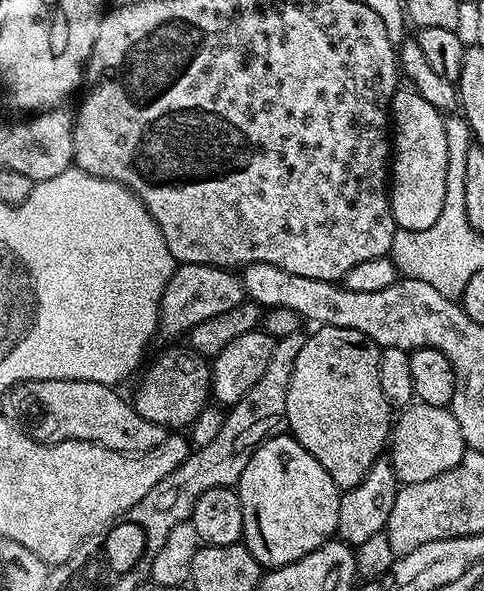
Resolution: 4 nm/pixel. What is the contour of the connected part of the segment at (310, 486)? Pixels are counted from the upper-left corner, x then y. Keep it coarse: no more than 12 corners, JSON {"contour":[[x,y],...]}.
{"contour":[[289,433],[256,448],[236,487],[263,568],[338,528],[338,486]]}

